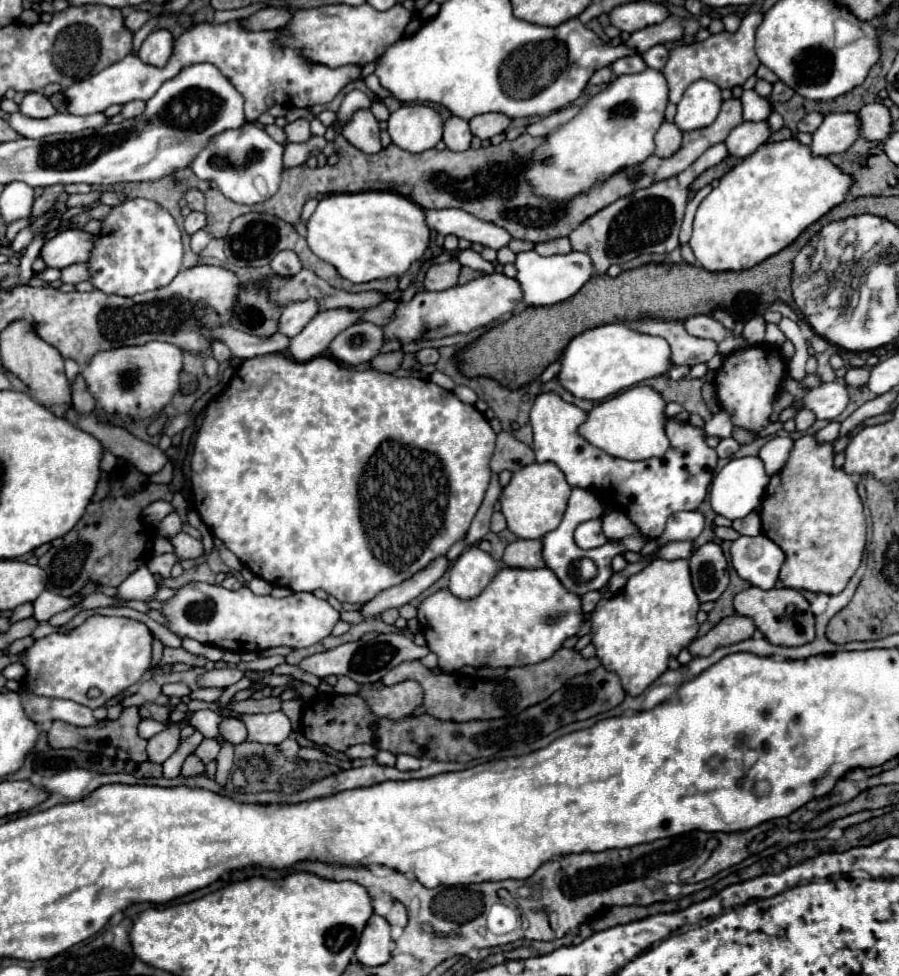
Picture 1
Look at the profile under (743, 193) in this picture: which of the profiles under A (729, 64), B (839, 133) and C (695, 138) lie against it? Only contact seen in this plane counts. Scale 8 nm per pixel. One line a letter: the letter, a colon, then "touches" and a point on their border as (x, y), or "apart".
A: apart
B: touches (816, 155)
C: apart

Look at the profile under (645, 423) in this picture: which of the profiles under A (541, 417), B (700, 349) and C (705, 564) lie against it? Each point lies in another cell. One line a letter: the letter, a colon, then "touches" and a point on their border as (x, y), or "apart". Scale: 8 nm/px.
A: touches (619, 456)
B: apart
C: apart

